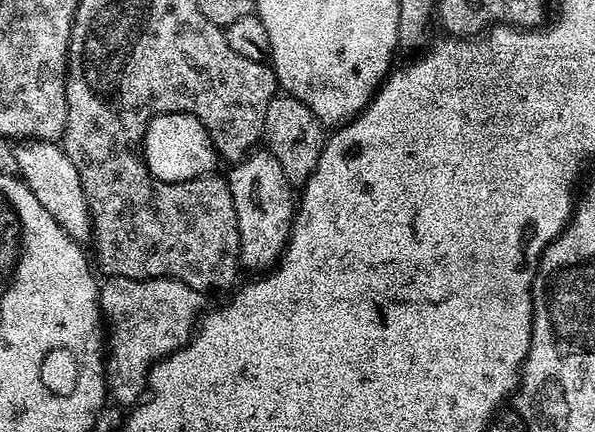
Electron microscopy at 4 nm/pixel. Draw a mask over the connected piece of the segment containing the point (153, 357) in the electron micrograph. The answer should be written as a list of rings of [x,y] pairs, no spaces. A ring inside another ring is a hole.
[[[108,276],[99,288],[100,312],[106,323],[106,390],[124,408],[131,408],[145,393],[152,367],[192,341],[206,310],[205,295],[173,278]]]

